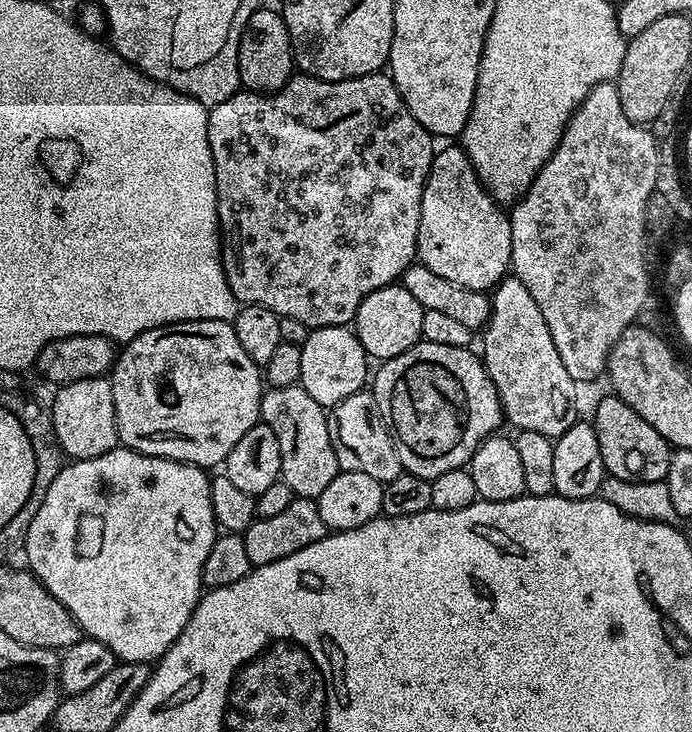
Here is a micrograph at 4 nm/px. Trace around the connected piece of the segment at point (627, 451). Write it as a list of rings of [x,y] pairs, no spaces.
[[[608,394],[596,408],[594,423],[598,434],[598,450],[602,450],[602,462],[608,476],[642,482],[658,482],[667,477],[673,449],[666,438],[662,438],[662,434],[658,434],[658,430],[654,430],[646,418],[642,418],[642,414],[623,404],[616,395]]]

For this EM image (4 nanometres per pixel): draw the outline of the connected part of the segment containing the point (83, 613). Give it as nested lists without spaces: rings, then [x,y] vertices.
[[[117,446],[111,448],[106,454],[95,456],[89,460],[72,460],[65,463],[60,473],[51,483],[46,492],[45,501],[39,507],[34,522],[30,525],[28,537],[25,540],[23,555],[28,555],[27,567],[38,577],[70,610],[70,614],[80,624],[80,631],[85,637],[102,642],[116,655],[117,661],[126,663],[142,663],[159,661],[178,634],[186,626],[186,622],[192,616],[193,610],[200,602],[202,595],[202,566],[206,566],[206,556],[210,554],[210,546],[214,546],[218,535],[218,525],[214,518],[210,490],[212,482],[209,473],[196,464],[183,464],[180,460],[167,460],[161,456],[147,456],[136,452],[133,448]]]

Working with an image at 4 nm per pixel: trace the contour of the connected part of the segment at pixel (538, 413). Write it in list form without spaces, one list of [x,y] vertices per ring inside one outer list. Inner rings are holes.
[[[514,274],[496,285],[490,299],[492,313],[482,329],[482,359],[486,374],[490,374],[490,382],[494,382],[498,390],[504,420],[522,432],[553,438],[566,434],[578,419],[576,404],[572,401],[578,384],[570,378],[566,366],[562,366],[562,358],[554,346],[554,338],[550,338],[550,326],[546,326],[538,302],[534,302],[530,290],[526,290]]]

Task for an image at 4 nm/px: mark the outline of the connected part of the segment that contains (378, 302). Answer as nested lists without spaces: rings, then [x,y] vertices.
[[[399,283],[388,284],[384,288],[374,290],[358,306],[358,314],[354,321],[354,331],[358,342],[362,342],[364,352],[373,361],[383,362],[410,350],[422,339],[422,318],[425,308],[409,290]]]

